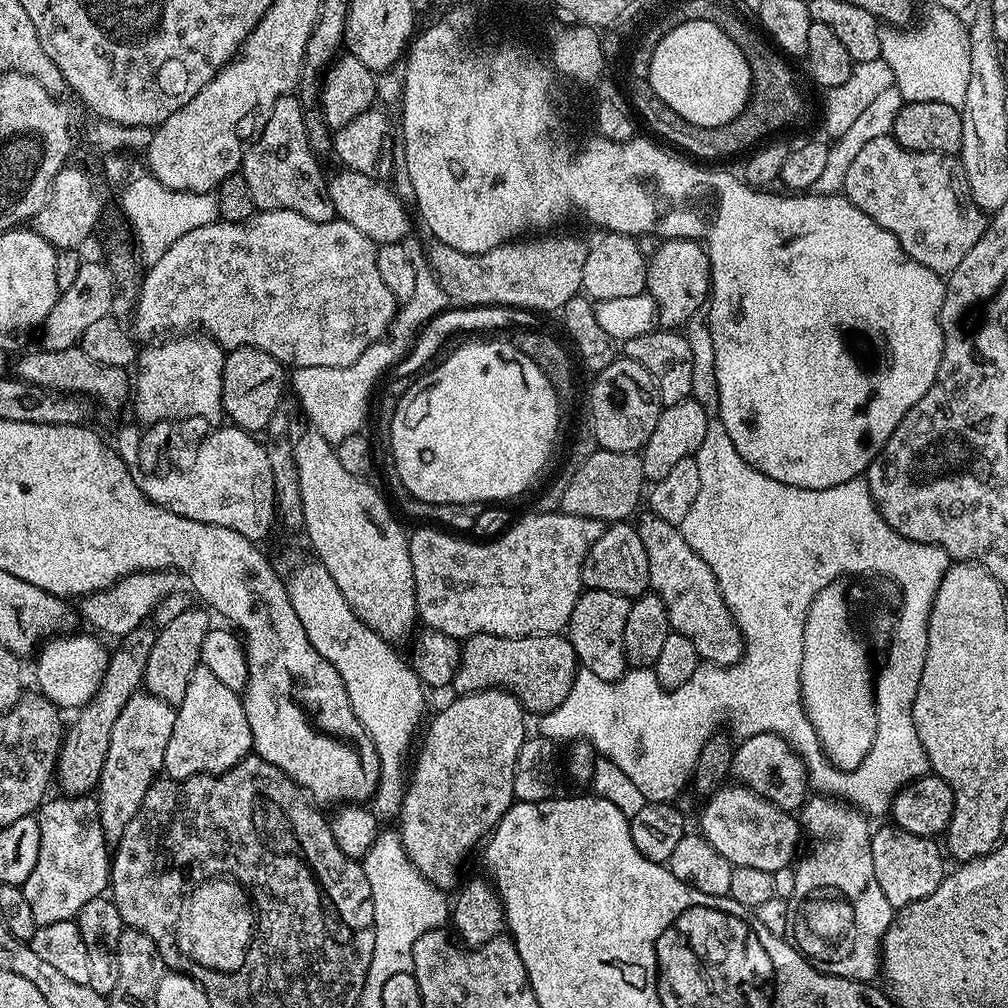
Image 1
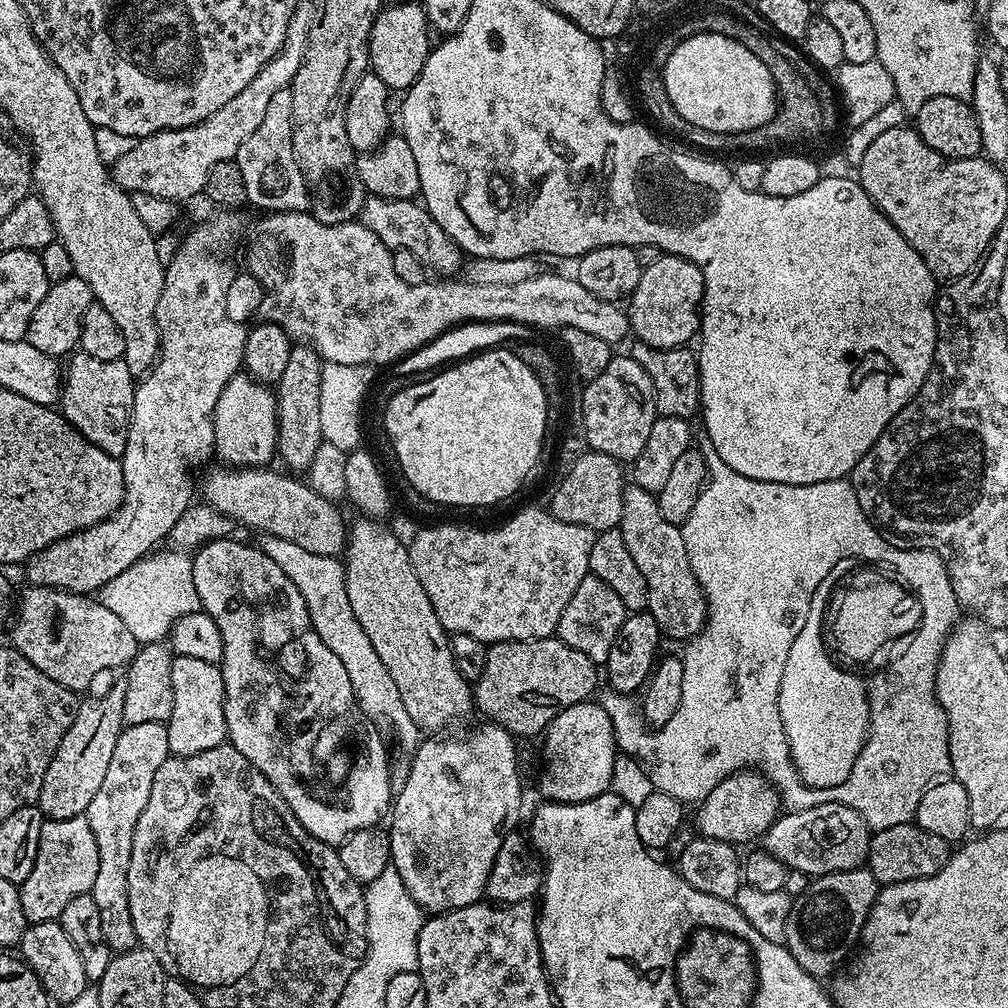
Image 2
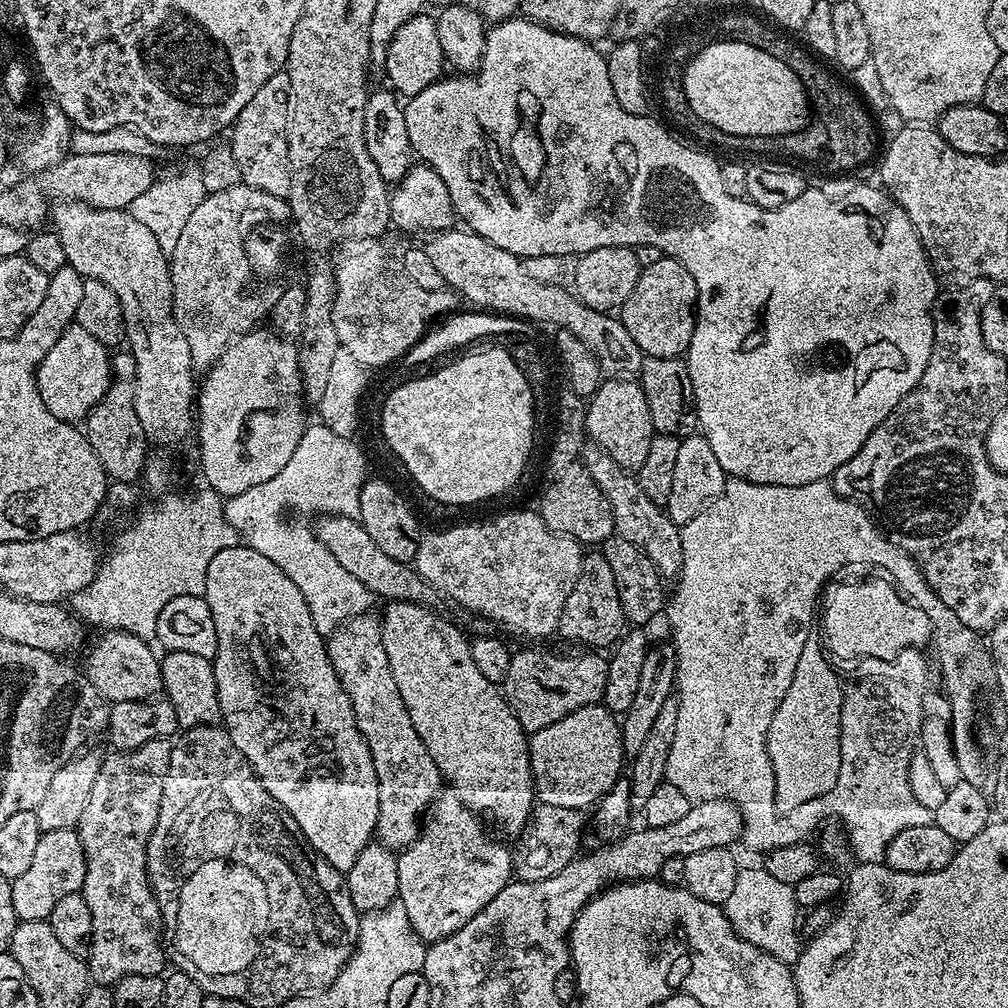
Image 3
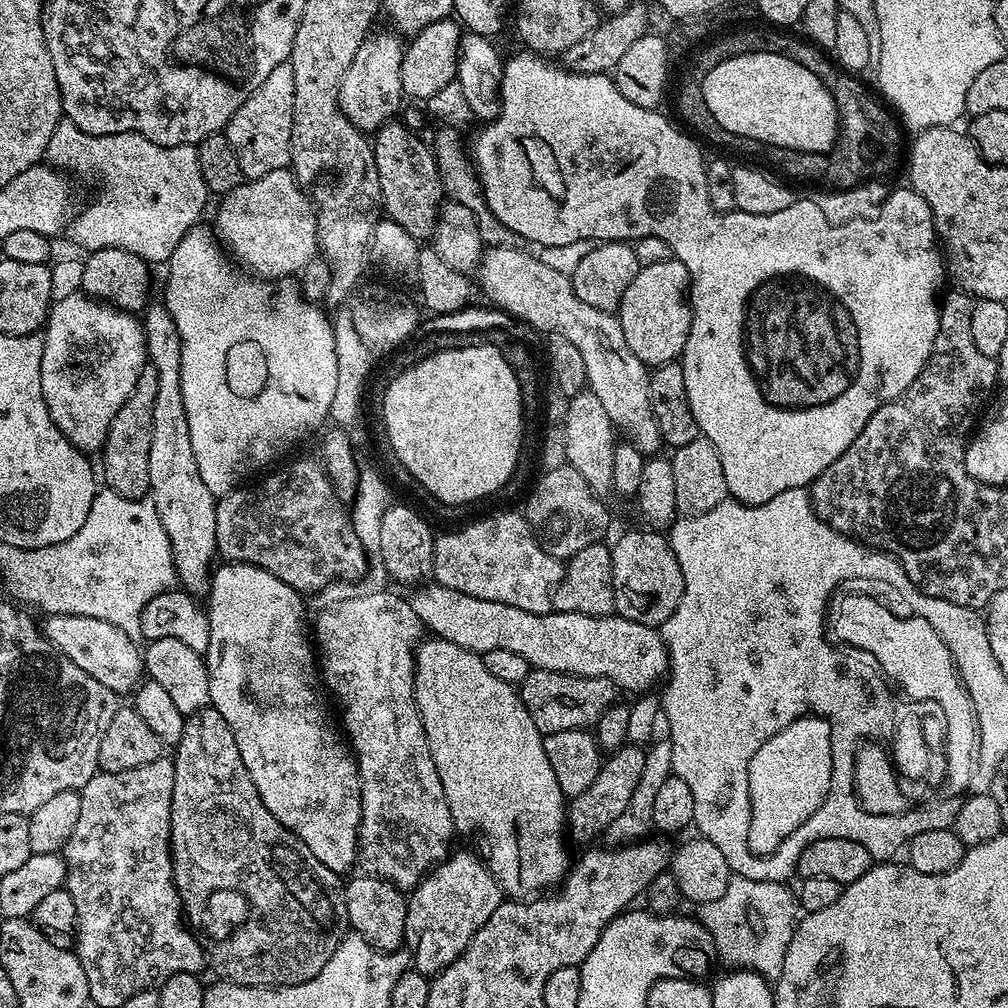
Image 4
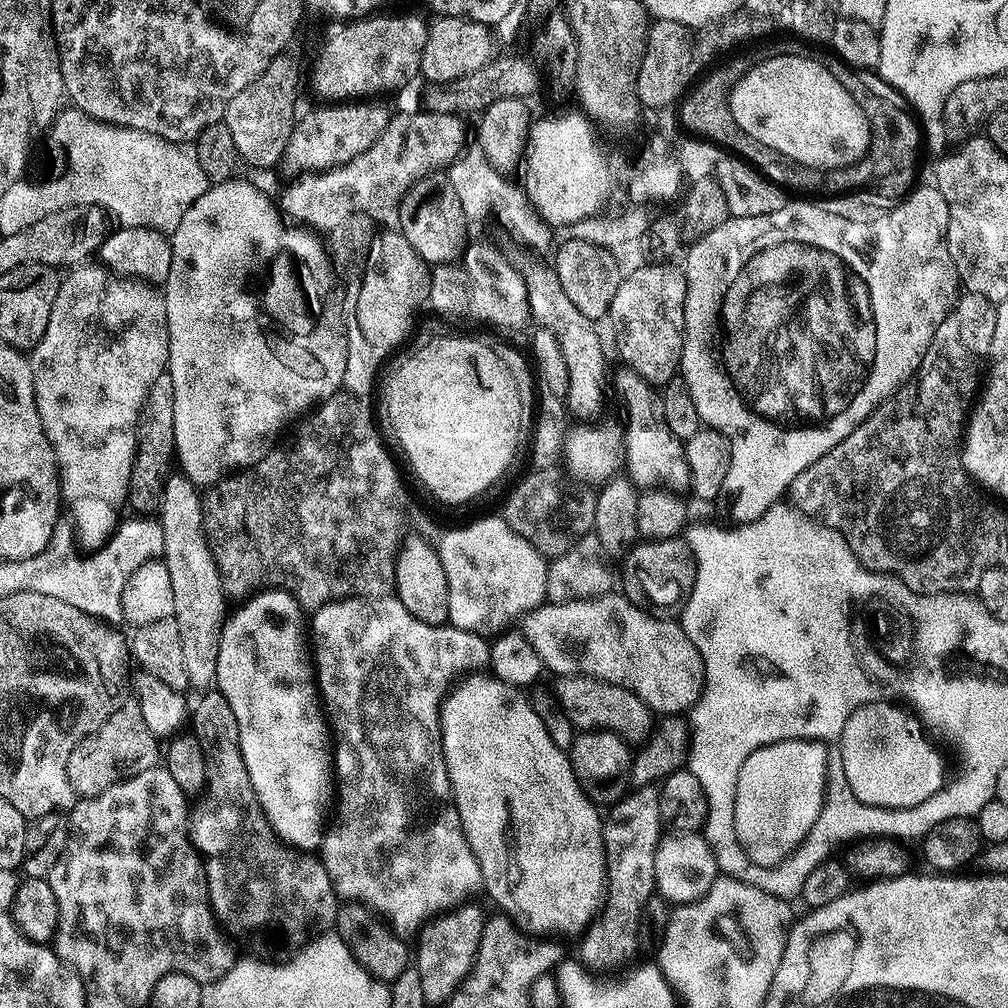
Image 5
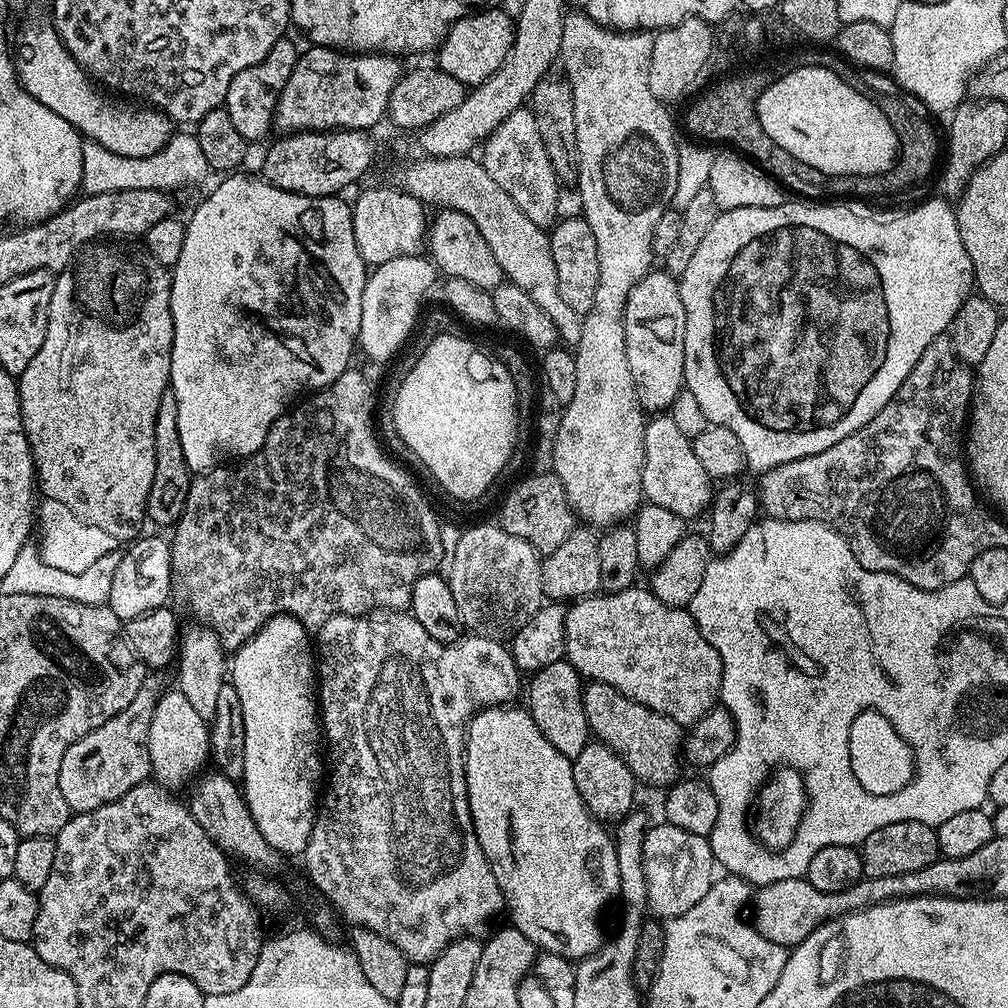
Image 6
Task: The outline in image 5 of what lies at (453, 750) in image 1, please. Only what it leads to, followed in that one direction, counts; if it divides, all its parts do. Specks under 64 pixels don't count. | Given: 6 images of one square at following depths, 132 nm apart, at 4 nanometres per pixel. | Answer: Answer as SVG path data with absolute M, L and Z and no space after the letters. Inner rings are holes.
M472 903L457 904L455 908L432 917L415 937L414 967L418 970L418 978L422 978L422 991L429 1006L443 1006L474 966L482 942L486 912Z

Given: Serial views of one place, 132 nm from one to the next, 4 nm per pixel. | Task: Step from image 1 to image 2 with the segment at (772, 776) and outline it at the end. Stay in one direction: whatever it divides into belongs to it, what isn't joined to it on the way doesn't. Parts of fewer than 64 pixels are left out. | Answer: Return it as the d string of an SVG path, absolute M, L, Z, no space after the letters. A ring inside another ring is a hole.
M755 770L735 772L722 778L722 782L718 782L718 786L714 786L714 790L710 790L710 794L699 801L697 808L700 809L696 812L695 831L711 840L733 846L748 844L755 836L756 839L763 837L782 812L775 786Z

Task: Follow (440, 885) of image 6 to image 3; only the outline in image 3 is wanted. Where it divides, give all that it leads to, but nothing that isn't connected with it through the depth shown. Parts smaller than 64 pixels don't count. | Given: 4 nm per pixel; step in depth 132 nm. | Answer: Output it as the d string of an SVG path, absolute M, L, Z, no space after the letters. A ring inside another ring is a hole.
M372 614L350 618L332 631L326 643L328 657L334 666L334 672L338 674L338 682L342 682L342 690L350 694L358 730L362 738L366 738L366 746L370 746L370 758L374 758L374 774L378 774L378 822L375 839L393 850L409 848L416 841L425 812L442 791L442 777L438 766L434 766L434 758L430 758L430 750L426 750L422 738L418 738L414 722L410 722L402 694L398 694L386 650L380 641L380 620L372 617Z

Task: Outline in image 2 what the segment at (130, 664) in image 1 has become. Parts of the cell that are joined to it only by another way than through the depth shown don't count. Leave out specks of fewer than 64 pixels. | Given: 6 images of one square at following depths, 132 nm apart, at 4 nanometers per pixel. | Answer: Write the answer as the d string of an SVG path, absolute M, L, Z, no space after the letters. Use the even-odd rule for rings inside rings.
M117 682L109 692L96 696L79 705L74 722L70 722L70 730L58 742L58 750L46 766L46 778L42 782L38 807L50 820L74 818L85 815L106 779L106 769L110 767L110 757L114 755L114 746L126 725L122 718L122 702L124 701L123 683Z

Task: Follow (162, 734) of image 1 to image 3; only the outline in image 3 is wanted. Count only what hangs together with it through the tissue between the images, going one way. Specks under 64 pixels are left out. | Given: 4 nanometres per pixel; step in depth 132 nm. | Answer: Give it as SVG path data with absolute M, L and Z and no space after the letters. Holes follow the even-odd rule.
M171 739L155 740L154 742L146 742L129 752L116 750L111 753L113 756L105 755L100 762L98 778L94 778L94 787L90 790L90 802L86 802L86 810L82 810L82 818L78 825L78 831L82 838L82 850L86 854L86 878L82 891L86 898L86 906L90 906L90 918L94 921L92 945L88 951L86 963L91 983L96 986L114 986L119 980L127 976L134 974L160 976L165 971L164 952L166 953L166 944L162 939L160 907L156 901L156 895L152 892L152 883L148 880L148 843L150 842L150 834L154 830L154 822L158 822L158 806L162 806L162 782L166 778L166 766L170 766L172 745Z

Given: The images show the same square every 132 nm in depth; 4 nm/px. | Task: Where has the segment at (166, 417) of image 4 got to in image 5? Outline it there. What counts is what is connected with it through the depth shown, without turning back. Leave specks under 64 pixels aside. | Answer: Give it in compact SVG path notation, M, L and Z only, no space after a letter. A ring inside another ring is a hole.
M183 474L169 475L164 482L164 492L160 495L158 519L164 543L162 563L166 570L170 570L170 587L174 589L174 616L182 637L182 655L188 682L193 689L204 690L216 679L218 642L222 638L226 619L226 593L214 562L214 554L208 545L208 536L204 532L201 489Z

